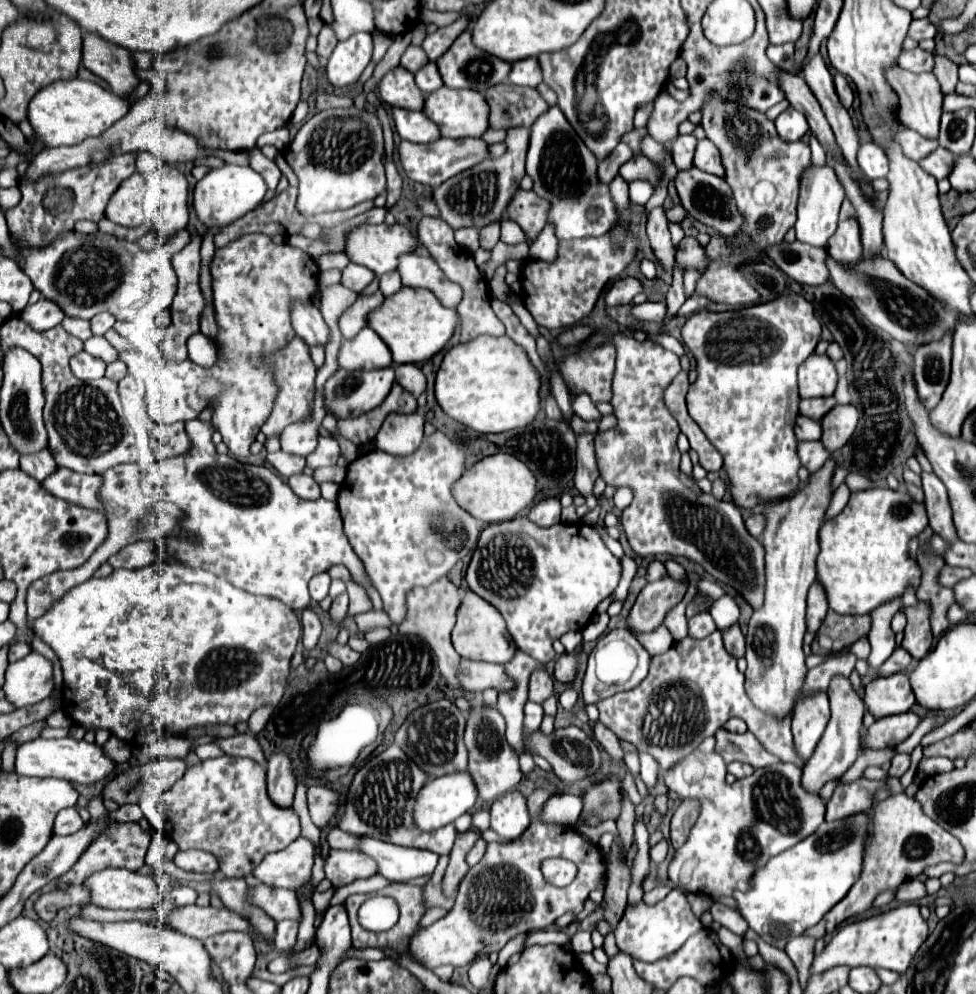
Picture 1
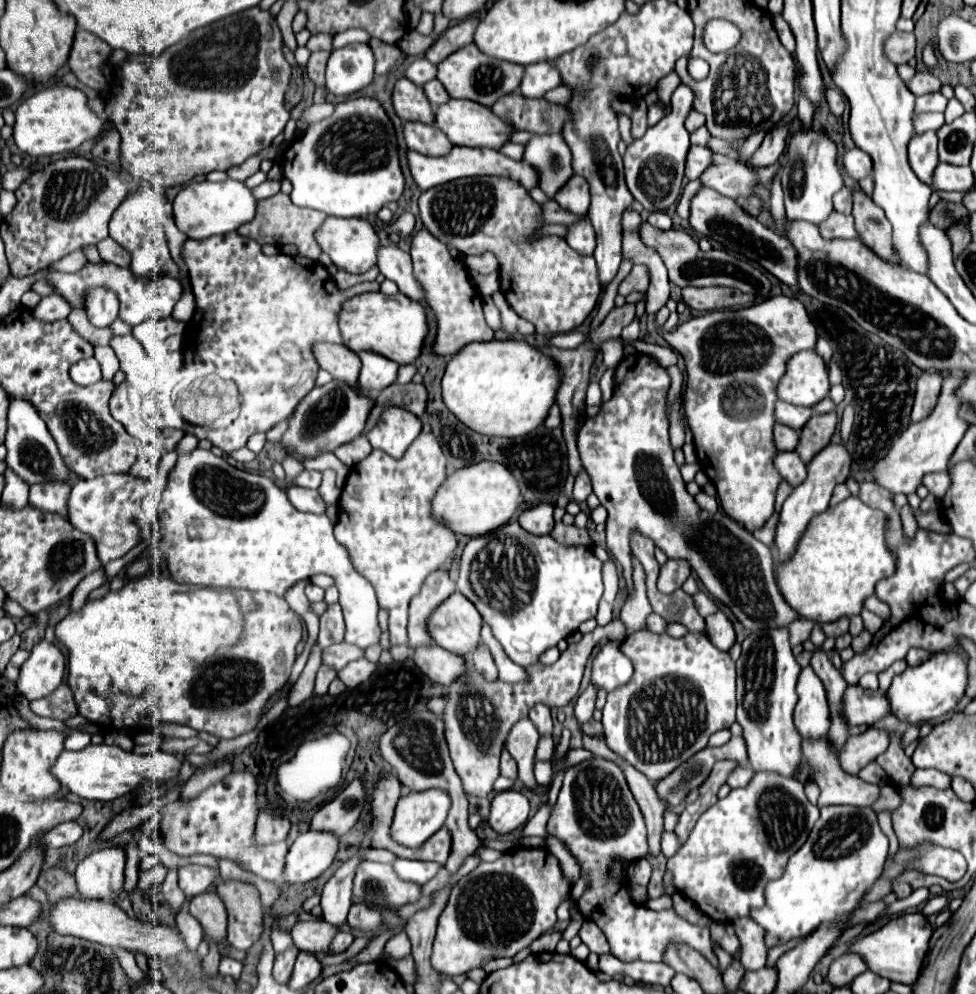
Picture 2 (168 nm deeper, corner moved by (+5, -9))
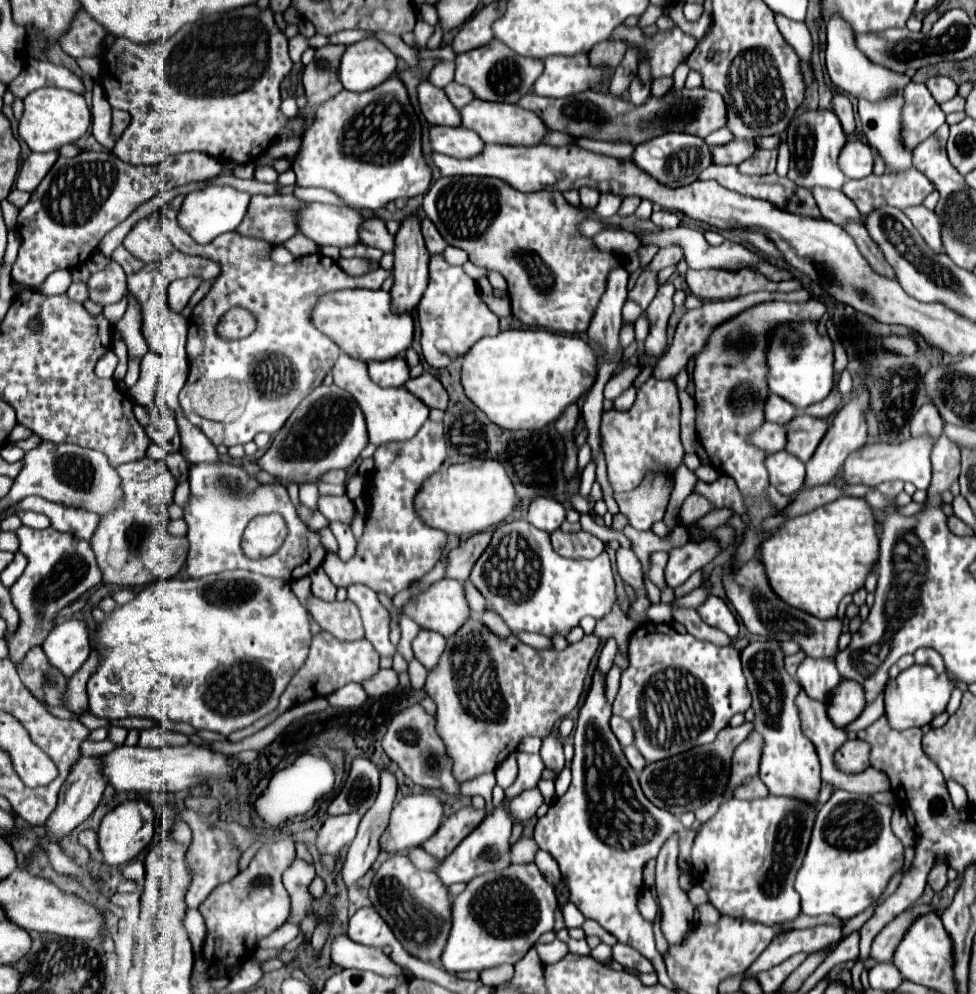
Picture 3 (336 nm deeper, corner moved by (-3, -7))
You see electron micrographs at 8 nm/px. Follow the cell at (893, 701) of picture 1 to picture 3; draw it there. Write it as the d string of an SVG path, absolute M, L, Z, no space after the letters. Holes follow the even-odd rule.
M842 679L836 689L832 689L830 697L828 697L828 719L836 725L836 727L846 727L850 721L854 721L862 711L864 711L864 691L860 689L860 685L856 685L856 681L848 681Z

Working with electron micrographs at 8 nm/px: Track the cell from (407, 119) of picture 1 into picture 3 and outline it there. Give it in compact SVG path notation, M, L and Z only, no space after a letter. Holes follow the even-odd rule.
M432 127L430 129L432 149L454 159L476 157L484 149L484 141L476 131L466 127Z

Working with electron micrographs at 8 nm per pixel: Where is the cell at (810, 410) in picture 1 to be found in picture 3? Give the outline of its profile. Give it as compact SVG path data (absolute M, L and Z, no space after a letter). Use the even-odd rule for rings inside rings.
M768 393L766 403L764 403L764 419L766 421L786 425L794 415L796 415L796 407L788 405L782 397L776 397L774 393Z

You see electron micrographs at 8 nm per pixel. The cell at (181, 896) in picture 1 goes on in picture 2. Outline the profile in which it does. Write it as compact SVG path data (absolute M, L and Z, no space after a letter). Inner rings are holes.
M184 907L176 913L176 925L180 927L180 931L184 931L184 938L190 952L197 953L200 941L202 941L202 927L198 919Z

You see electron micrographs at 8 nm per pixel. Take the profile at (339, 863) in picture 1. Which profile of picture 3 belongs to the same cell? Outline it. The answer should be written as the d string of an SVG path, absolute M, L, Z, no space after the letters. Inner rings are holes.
M392 855L374 875L370 901L410 955L426 963L440 961L452 929L452 897L436 873L416 869L408 855Z

